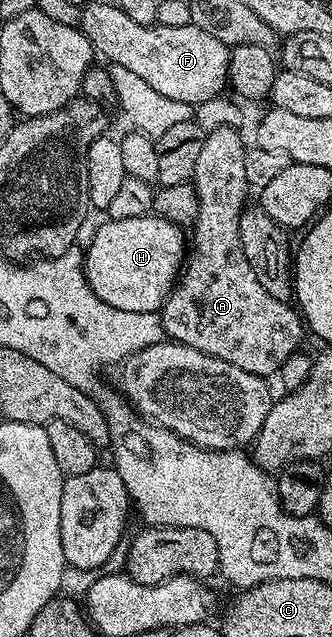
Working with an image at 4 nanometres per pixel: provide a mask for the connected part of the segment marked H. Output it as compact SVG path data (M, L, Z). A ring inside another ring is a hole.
M154 214L120 220L107 218L104 221L104 224L92 234L91 245L85 248L83 269L93 294L97 294L101 302L117 310L159 312L167 295L175 289L175 281L179 279L180 271L185 264L185 253L188 251L189 244L185 239L184 229L173 221Z

